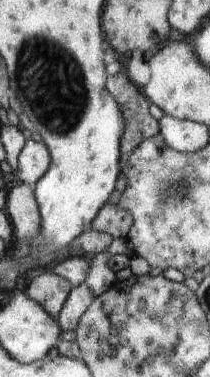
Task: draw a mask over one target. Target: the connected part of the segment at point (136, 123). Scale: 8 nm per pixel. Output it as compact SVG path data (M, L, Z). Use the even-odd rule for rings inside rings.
M121 71L117 78L109 76L105 84L123 116L121 158L123 161L147 138L160 133L158 121L150 117L149 101L141 95L130 79Z

